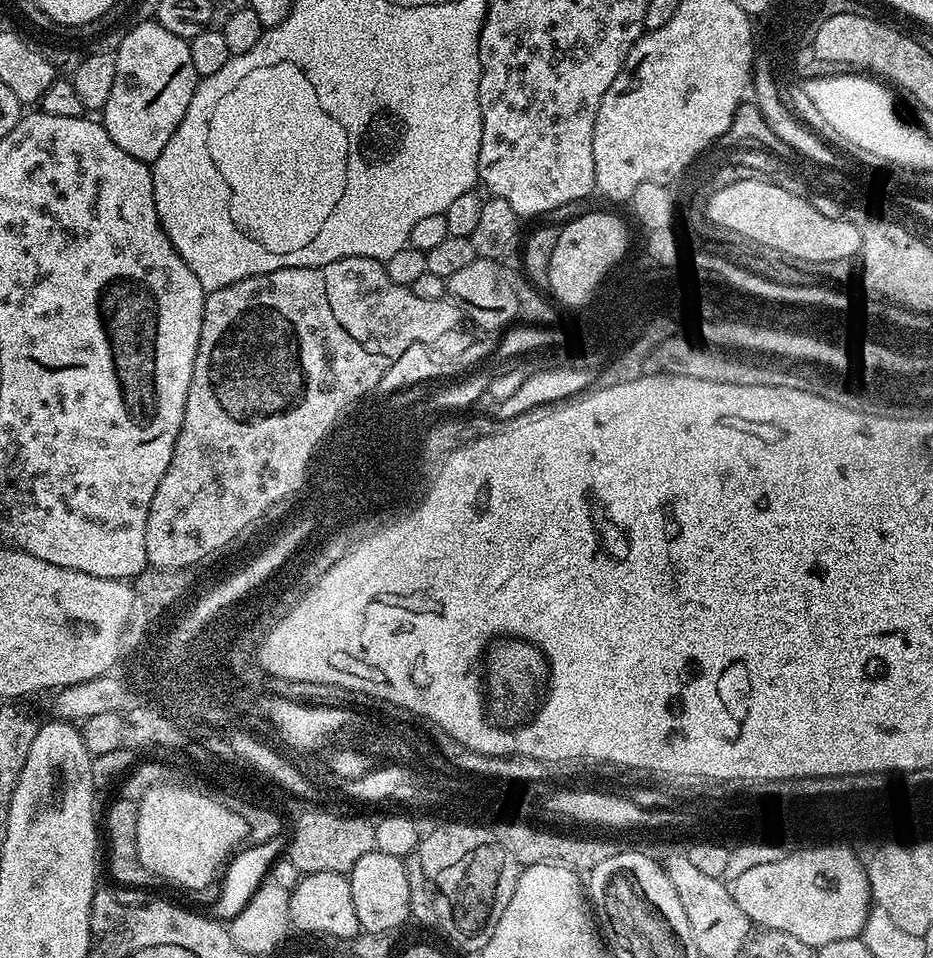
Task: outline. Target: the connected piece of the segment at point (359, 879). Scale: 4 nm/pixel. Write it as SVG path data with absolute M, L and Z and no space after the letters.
M372 851L359 858L350 875L350 894L354 898L354 911L365 933L395 933L399 924L410 920L410 882L406 882L404 861L380 851Z

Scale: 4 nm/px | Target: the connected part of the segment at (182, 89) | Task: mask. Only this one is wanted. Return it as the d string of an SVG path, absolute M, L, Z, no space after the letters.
M155 19L142 20L133 25L132 29L124 32L122 42L114 53L114 90L110 90L110 98L106 98L106 106L102 110L102 123L110 138L114 138L114 142L118 142L118 146L122 146L126 154L145 162L155 162L158 154L162 154L166 142L170 142L174 130L178 130L190 106L190 98L196 89L198 77L190 56L189 41L183 40L178 34L170 34L170 30L157 24Z

